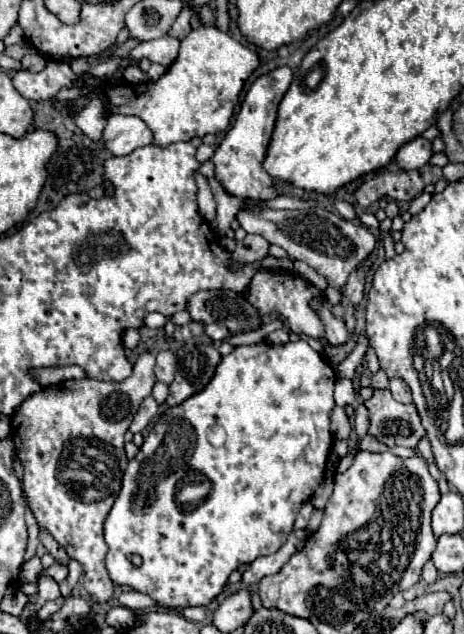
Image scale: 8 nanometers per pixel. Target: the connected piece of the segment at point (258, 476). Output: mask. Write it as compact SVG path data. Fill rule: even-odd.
M300 339L296 343L286 343L286 345L270 345L266 341L262 341L258 345L250 345L250 347L240 345L230 355L222 357L222 363L218 365L216 375L212 377L210 385L204 391L186 399L184 403L168 409L146 435L144 445L140 447L138 455L132 461L128 461L128 467L122 477L120 495L116 497L108 517L104 521L104 539L108 545L106 569L110 573L112 583L128 585L130 589L148 595L156 605L166 607L166 609L182 611L186 607L206 607L222 593L222 589L226 587L226 581L234 569L238 569L244 563L252 563L256 557L276 553L288 539L300 505L310 499L314 489L324 479L324 469L326 469L330 447L332 447L330 413L334 409L334 399L332 399L334 381L336 381L336 377L334 377L332 367L304 339ZM214 425L220 425L226 431L226 443L222 447L214 447L208 441L208 429L212 429ZM132 553L142 557L142 565L136 567L128 559Z

